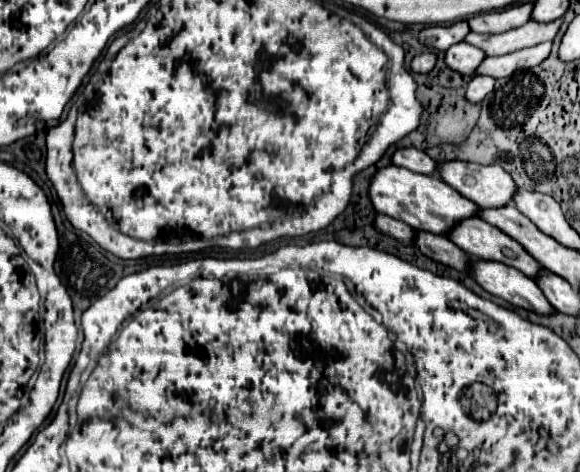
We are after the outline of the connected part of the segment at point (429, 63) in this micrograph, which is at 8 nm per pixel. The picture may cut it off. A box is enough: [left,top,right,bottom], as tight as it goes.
[411,52,437,74]

